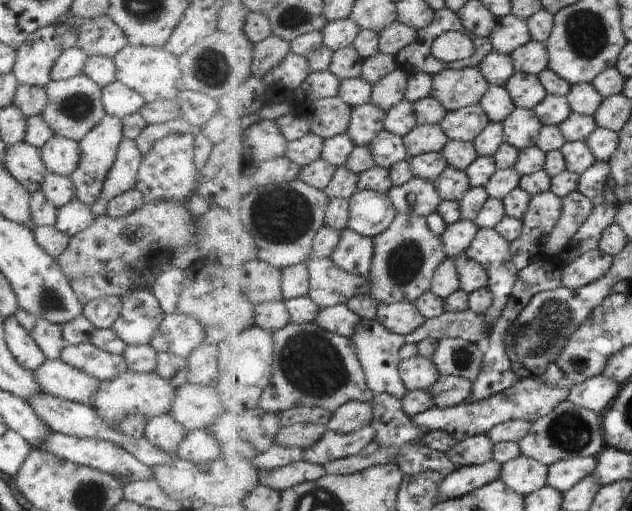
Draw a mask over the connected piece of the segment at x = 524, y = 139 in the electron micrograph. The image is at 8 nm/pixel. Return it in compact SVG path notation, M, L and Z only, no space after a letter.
M516 107L510 118L503 122L506 128L506 142L516 145L521 151L537 146L544 123L536 109Z

